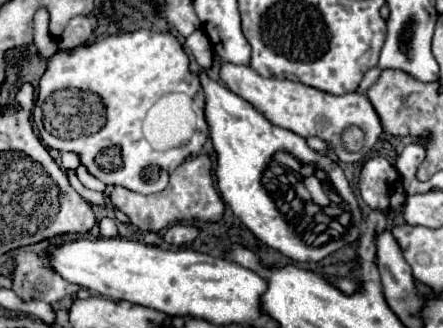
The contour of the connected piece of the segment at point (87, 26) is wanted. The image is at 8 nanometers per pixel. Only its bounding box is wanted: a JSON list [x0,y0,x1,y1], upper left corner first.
[59,17,97,49]

